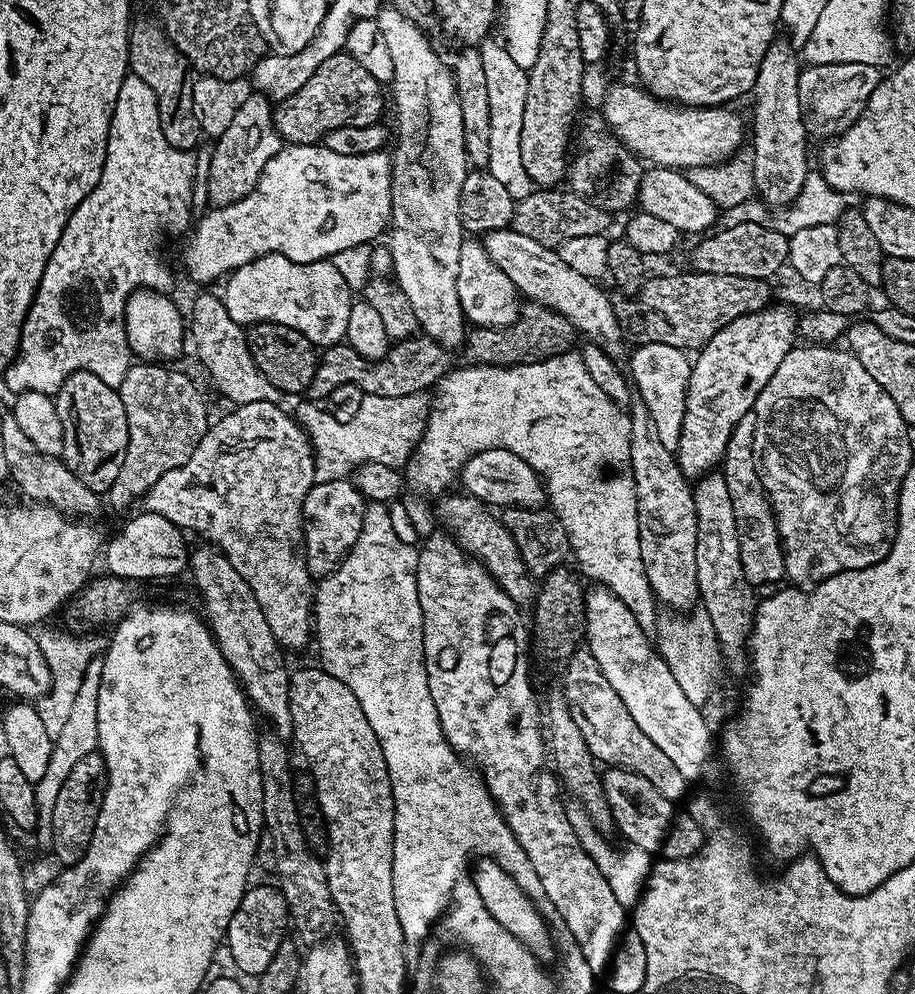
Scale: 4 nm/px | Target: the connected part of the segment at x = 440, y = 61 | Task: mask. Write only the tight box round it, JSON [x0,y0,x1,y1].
[376,6,470,350]

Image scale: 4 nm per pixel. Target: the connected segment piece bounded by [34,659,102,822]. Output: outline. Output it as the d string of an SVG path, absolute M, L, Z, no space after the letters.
M99 659L90 662L90 666L84 672L82 684L78 694L74 698L74 706L70 709L70 718L66 718L61 732L53 739L50 763L46 766L46 774L34 785L36 790L36 815L41 821L51 821L54 802L58 798L58 793L62 791L62 782L74 770L74 765L86 758L86 754L97 751L100 743L98 742L98 686L100 685L100 675L102 666Z

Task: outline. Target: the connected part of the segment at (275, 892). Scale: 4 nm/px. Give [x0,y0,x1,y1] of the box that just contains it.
[226,884,290,978]

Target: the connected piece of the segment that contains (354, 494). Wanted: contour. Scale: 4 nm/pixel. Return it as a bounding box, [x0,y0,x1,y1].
[304,479,366,578]

